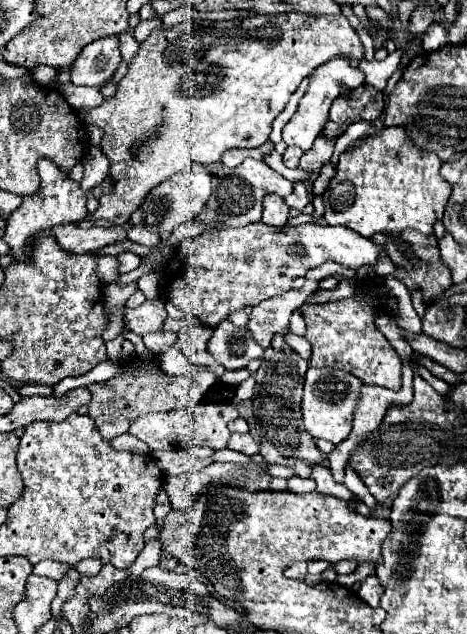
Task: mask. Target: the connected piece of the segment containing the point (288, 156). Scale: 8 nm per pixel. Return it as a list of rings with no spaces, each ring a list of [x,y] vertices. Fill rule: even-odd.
[[[289,146],[283,154],[283,162],[287,168],[297,168],[299,166],[299,158],[301,158],[303,150],[297,150],[297,146]]]

